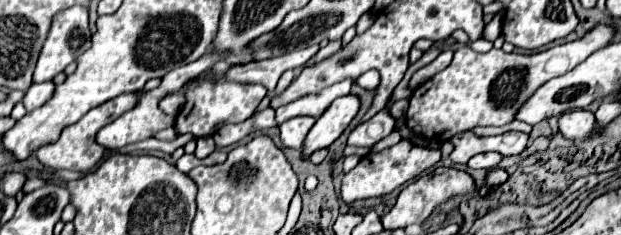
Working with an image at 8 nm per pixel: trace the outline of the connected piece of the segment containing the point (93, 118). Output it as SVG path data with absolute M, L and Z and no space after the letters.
M134 92L134 94L122 94L110 102L106 102L106 106L98 106L98 110L90 110L86 116L82 116L76 124L72 126L66 126L66 130L62 130L60 134L60 140L54 142L54 144L48 144L48 146L42 146L38 152L36 152L36 158L40 160L40 164L44 168L64 168L64 170L80 170L80 172L86 172L90 170L100 158L102 154L106 152L102 146L96 144L96 134L102 126L110 124L114 118L118 118L120 114L124 114L126 110L130 110L136 100L138 100L140 92Z

